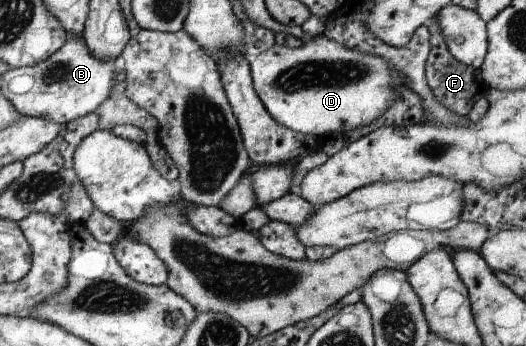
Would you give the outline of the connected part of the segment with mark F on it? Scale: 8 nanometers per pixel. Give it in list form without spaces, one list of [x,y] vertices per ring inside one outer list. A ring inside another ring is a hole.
[[[438,16],[428,21],[427,26],[431,31],[431,56],[427,61],[426,75],[428,83],[436,95],[436,99],[450,109],[452,113],[465,117],[474,109],[476,101],[480,97],[486,97],[486,86],[483,84],[483,78],[480,77],[478,71],[472,66],[466,65],[464,62],[458,61],[452,55],[451,49],[440,25],[438,25]]]

